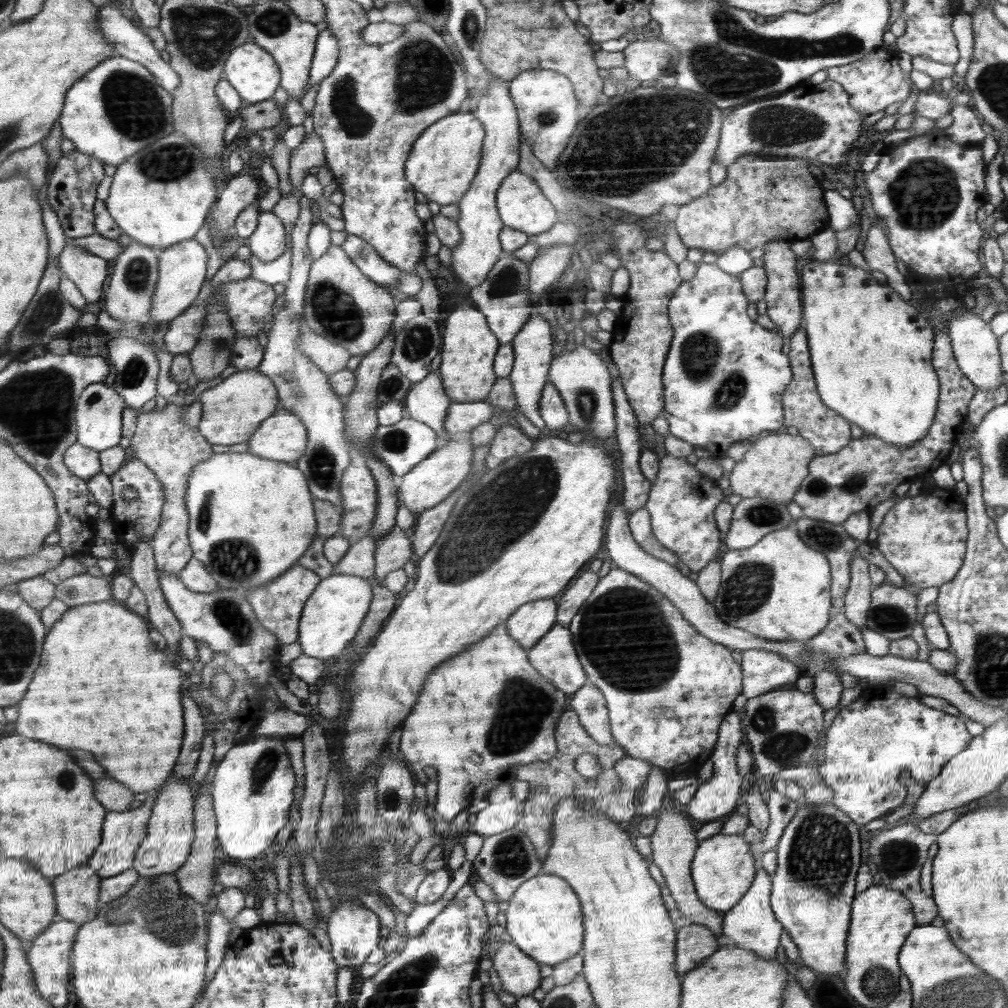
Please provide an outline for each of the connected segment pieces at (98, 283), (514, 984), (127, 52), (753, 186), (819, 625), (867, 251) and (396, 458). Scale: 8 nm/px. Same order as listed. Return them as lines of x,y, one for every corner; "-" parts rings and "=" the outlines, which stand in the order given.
68,243
60,262
65,275
76,282
90,305
95,307
104,294
103,288
110,276
109,260
90,252
88,248
=
501,941
491,958
491,967
498,973
502,989
518,997
532,996
540,987
538,962
512,942
=
114,6
102,7
100,23
104,35
110,43
116,45
117,54
134,59
148,67
162,82
170,93
174,93
182,85
181,75
166,62
160,50
154,46
154,40
129,20
=
750,152
750,154
742,154
740,158
736,158
736,162
727,167
727,176
722,183
714,186
712,190
709,190
704,196
697,198
696,201
686,205
680,205
678,218
676,218
674,224
684,246
688,249
702,249
703,251
719,254
730,249
730,247
734,245
738,245
750,252
753,248
762,248
766,246
766,243
768,243
770,239
786,239
793,243
798,242
798,240
804,240
804,238
808,239
808,236
812,236
812,234
824,230
824,228
828,226
828,207
824,206
825,196
822,196
824,192
812,192
812,188
818,186
818,179
810,172
808,163
809,161
804,158
764,158
760,154
752,154
752,152
=
794,522
774,532
766,534
762,540
757,542
757,545
750,546
749,549
741,549
736,551
727,551
725,556
721,559
721,584
717,593
717,597
711,602
711,606
715,609
717,616
721,622
724,622
728,627
735,627
739,630
744,630
762,638
762,640
772,640
772,642
800,642
800,640
808,640
809,638
816,637
828,623
828,612
830,612
830,588
831,588
831,569
829,568
828,560
824,554
808,548
800,537
798,536
797,526
=
880,225
870,227
861,253
871,270
878,270
886,275
887,284
894,287
902,300
910,300
912,290
904,275
896,268
897,258
=
404,416
400,422
391,424
390,426
378,426
376,434
374,434
374,446
372,451
374,455
378,455
380,461
384,461
390,471
399,480
401,476
409,473
410,470
416,468
418,464
430,457
436,450
436,432
432,430
425,422
413,419
410,416

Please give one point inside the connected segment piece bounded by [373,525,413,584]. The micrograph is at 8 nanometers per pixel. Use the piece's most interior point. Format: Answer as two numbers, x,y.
395,550

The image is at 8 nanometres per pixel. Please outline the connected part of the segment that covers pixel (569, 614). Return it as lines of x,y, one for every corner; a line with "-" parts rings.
588,570
578,576
572,586
566,588
565,594
560,596
557,600
559,608
557,625
569,625
574,619
574,616
580,611
580,608
583,606
582,604
592,595
598,582
598,573

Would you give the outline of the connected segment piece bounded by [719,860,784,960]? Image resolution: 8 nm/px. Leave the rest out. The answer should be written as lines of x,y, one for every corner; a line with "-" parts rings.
761,860
757,861
758,873
745,896
734,908
724,912
722,936
719,941
732,944
738,948
752,950
764,960
777,960
777,948
780,946
780,936
783,926
778,922
770,906
772,876
762,868

